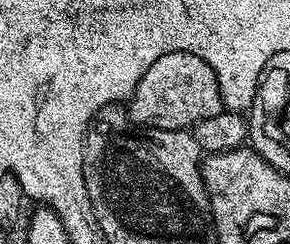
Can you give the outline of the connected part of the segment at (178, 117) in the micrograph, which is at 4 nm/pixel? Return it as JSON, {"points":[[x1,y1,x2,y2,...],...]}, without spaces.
{"points":[[167,52,167,56,159,56,159,60,143,72,143,80,139,80,135,92,127,100,128,106,129,114,137,125,134,127,150,130,189,130,196,122,207,120,207,116,215,116,223,109,221,89,211,64,191,52]]}

